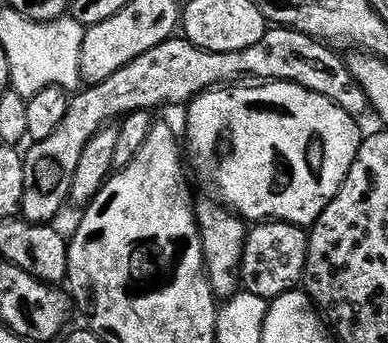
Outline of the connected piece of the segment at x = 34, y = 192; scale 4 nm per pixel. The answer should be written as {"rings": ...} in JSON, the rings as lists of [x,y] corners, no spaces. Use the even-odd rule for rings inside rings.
{"rings":[[[274,26],[268,28],[263,39],[252,47],[244,48],[237,52],[211,52],[199,48],[189,41],[188,38],[177,35],[165,40],[155,48],[151,48],[146,54],[132,60],[127,67],[111,75],[110,79],[104,80],[97,85],[85,85],[82,93],[72,98],[69,102],[69,110],[59,123],[59,127],[47,139],[37,141],[34,149],[26,154],[25,164],[25,191],[21,213],[24,220],[38,223],[49,223],[61,213],[61,208],[71,197],[72,180],[75,171],[78,170],[79,159],[83,156],[84,148],[91,143],[91,139],[97,132],[104,128],[107,123],[112,122],[112,117],[120,118],[131,113],[152,110],[151,107],[165,105],[172,101],[173,104],[187,105],[200,93],[207,89],[216,88],[220,85],[229,85],[244,79],[258,79],[261,81],[294,81],[300,85],[306,85],[316,93],[323,94],[335,101],[337,105],[343,106],[345,110],[354,116],[361,117],[369,109],[369,100],[364,88],[357,84],[353,73],[349,69],[348,62],[339,57],[328,44],[317,40],[306,33],[291,29],[288,26]]]}

